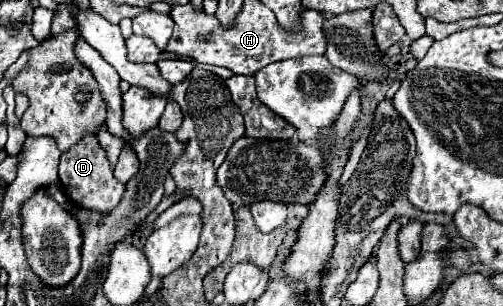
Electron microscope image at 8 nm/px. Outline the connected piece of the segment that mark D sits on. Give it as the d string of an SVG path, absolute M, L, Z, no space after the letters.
M85 135L77 145L73 145L61 155L59 179L65 191L75 189L75 205L85 209L95 209L99 213L109 213L125 193L125 185L113 177L107 153L101 149L99 141L91 135Z

